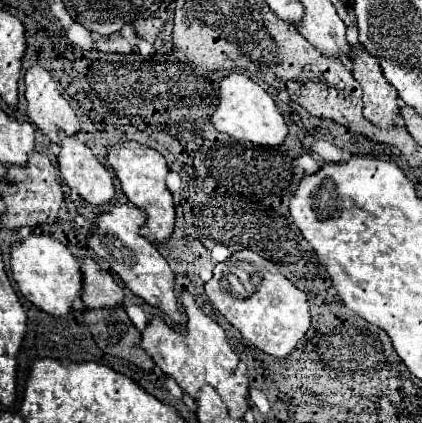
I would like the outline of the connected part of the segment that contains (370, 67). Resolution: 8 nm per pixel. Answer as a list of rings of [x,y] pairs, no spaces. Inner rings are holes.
[[[352,46],[348,58],[352,62],[352,76],[362,86],[364,118],[380,128],[392,128],[398,118],[398,94],[382,76],[378,60],[362,46]]]

